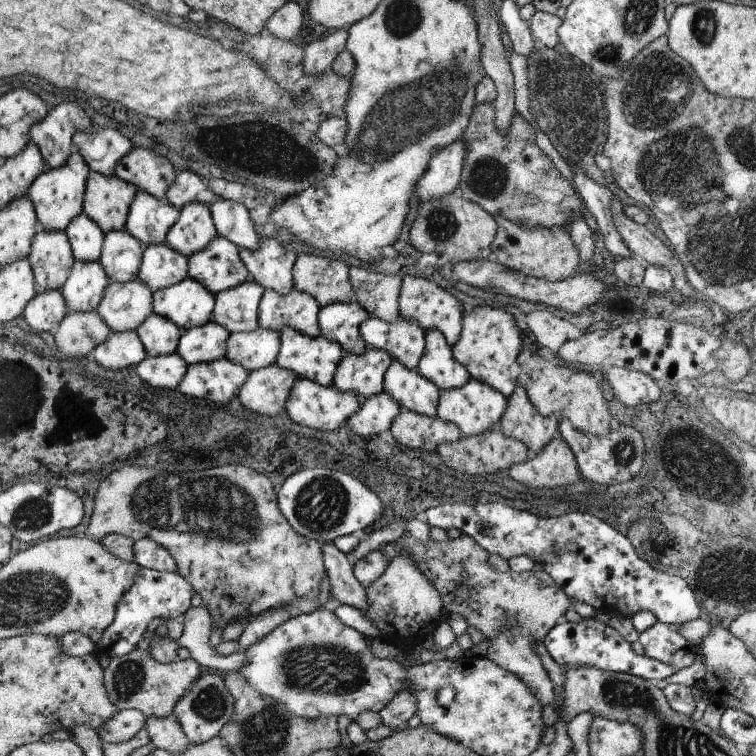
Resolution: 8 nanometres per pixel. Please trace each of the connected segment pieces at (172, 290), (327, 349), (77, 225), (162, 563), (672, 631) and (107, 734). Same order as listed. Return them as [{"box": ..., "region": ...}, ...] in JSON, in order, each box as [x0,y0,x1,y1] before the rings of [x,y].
[{"box":[153,277,215,331],"region":[[[190,277],[153,292],[153,314],[170,319],[183,331],[201,327],[212,320],[214,307],[215,296]]]},{"box":[276,327,344,387],"region":[[[290,327],[281,330],[280,338],[276,365],[323,387],[333,385],[334,373],[344,354],[337,342],[322,336],[309,337]]]},{"box":[65,212,105,262],"region":[[[83,212],[65,230],[72,244],[76,261],[100,262],[101,250],[105,239],[102,229]]]},{"box":[134,538,177,572],"region":[[[151,538],[138,539],[134,548],[134,561],[140,567],[146,567],[153,571],[177,572],[176,558],[170,554],[166,547],[159,545]]]},{"box":[639,621,695,670],"region":[[[656,621],[654,626],[641,632],[639,641],[644,647],[644,654],[678,670],[688,668],[695,660],[694,644],[681,635],[679,626]]]},{"box":[96,709,146,742],"region":[[[138,709],[118,710],[102,727],[98,727],[96,732],[102,742],[126,742],[142,730],[146,721]]]}]

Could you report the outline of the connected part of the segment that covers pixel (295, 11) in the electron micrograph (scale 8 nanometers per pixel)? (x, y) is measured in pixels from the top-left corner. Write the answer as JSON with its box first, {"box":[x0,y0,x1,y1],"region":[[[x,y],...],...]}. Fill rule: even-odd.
{"box":[266,1,302,40],"region":[[[292,1],[279,8],[272,17],[266,21],[266,28],[276,37],[292,40],[299,32],[302,25],[302,7]]]}

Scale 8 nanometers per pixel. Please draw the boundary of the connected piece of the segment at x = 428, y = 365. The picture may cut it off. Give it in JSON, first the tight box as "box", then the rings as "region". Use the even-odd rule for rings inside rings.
{"box":[416,329,471,391],"region":[[[436,329],[425,332],[424,356],[416,371],[440,391],[460,388],[471,379],[466,368],[454,358],[444,335]]]}

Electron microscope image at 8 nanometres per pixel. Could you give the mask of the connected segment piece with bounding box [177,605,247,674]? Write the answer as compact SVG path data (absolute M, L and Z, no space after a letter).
M204 606L190 607L182 616L181 621L184 622L183 635L177 640L181 647L188 648L191 654L191 658L194 659L200 666L206 666L206 668L216 668L224 673L233 670L241 670L247 663L247 656L244 653L234 653L230 656L219 655L215 648L210 646L208 641L211 631L211 626L208 624L211 620L208 609Z

